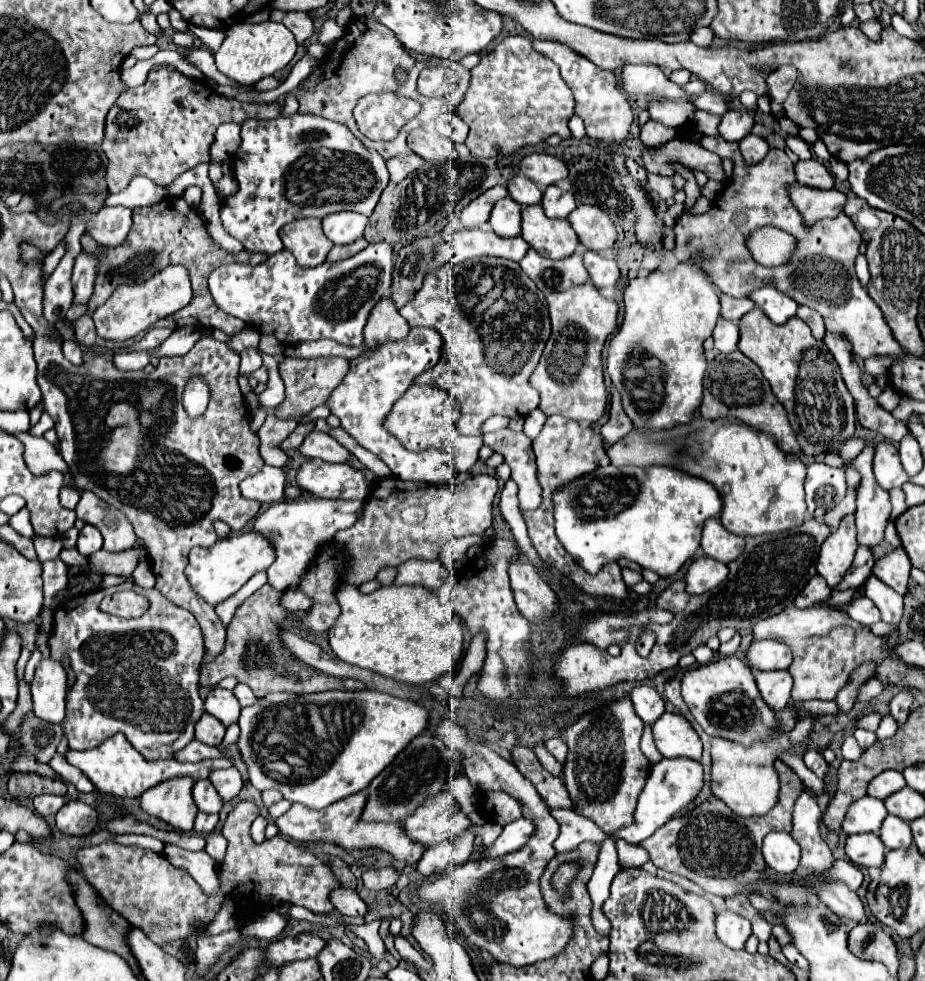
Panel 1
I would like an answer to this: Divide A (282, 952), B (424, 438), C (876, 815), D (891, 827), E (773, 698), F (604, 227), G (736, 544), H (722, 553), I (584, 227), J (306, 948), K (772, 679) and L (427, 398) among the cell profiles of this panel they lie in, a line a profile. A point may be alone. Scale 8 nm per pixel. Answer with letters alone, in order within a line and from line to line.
A J
B L
C
D
E K
F I
G H

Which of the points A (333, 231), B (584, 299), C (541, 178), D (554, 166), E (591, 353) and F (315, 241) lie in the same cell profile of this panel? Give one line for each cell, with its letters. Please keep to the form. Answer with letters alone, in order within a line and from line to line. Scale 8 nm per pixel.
A
B E
C D
F

